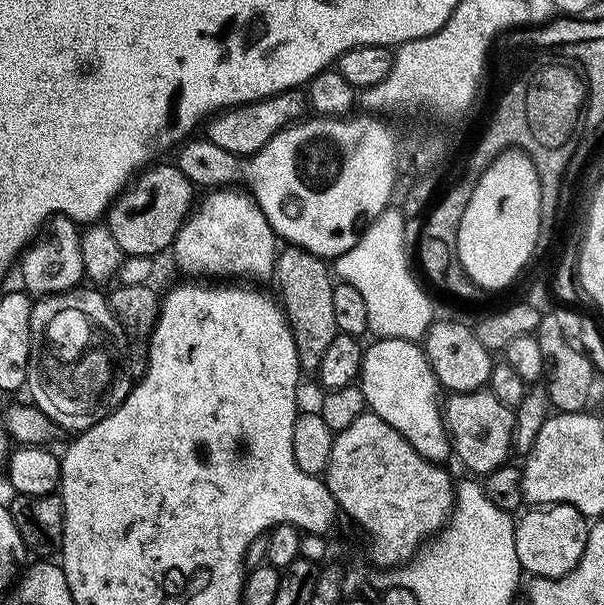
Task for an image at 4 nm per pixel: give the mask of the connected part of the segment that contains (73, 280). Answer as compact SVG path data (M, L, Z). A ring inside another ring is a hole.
M55 214L42 227L35 241L23 250L18 263L23 290L34 299L66 293L77 288L85 278L81 230L69 217Z

